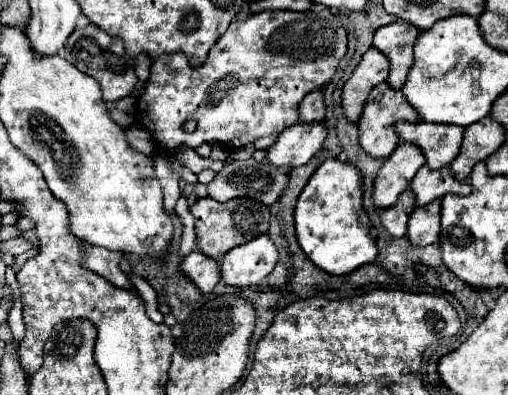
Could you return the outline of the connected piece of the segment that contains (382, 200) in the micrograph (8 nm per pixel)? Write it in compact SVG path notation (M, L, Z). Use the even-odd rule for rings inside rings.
M399 144L375 176L373 204L377 208L393 206L397 196L411 184L411 178L423 164L423 154L417 146Z

